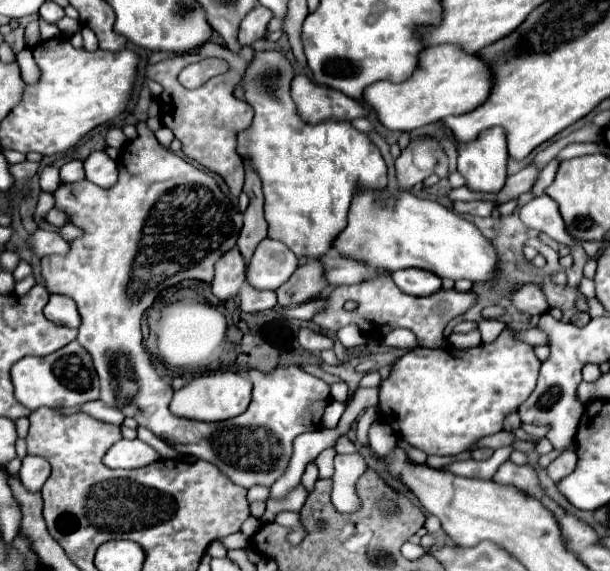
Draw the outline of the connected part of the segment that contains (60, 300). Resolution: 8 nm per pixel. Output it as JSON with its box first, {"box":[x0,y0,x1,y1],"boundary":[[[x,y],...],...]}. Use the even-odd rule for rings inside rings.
{"box":[45,295,81,327],"boundary":[[[51,295],[45,305],[45,317],[53,323],[61,323],[65,327],[79,327],[81,317],[77,305],[67,295]]]}

